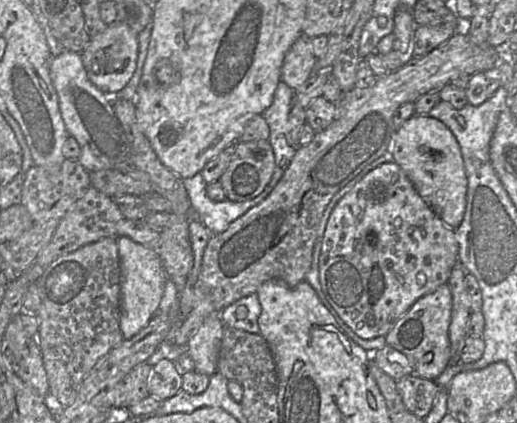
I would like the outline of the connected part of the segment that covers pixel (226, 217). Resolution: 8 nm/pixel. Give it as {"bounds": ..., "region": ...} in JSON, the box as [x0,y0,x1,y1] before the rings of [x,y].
{"bounds":[183,173,272,235],"region":[[[201,173],[183,179],[183,185],[191,201],[195,217],[205,225],[212,235],[227,230],[234,220],[263,201],[272,191],[262,191],[255,198],[242,202],[234,202],[228,199],[215,202],[206,194],[207,183]]]}

